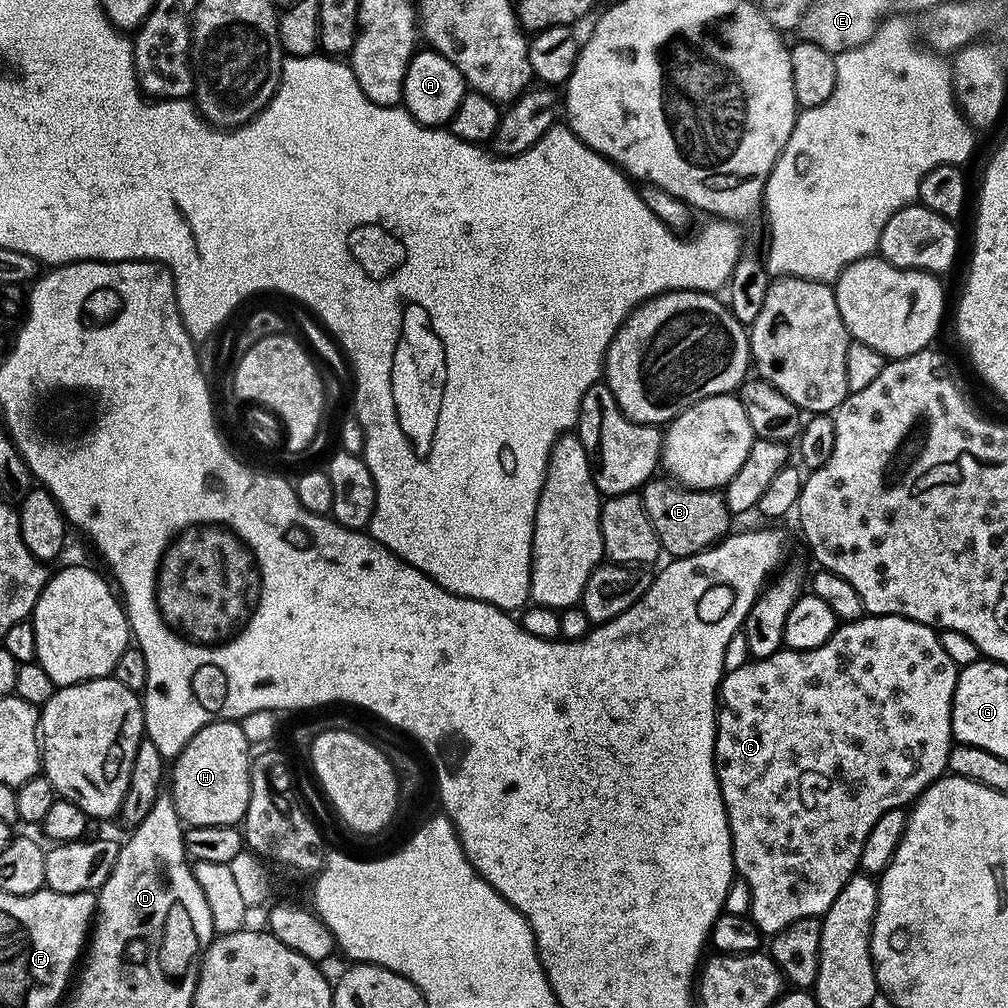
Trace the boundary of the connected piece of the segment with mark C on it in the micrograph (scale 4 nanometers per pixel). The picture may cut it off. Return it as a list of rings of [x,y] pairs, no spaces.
[[[865,614],[858,620],[841,623],[836,631],[833,632],[832,637],[826,642],[822,642],[822,646],[818,646],[814,650],[802,650],[799,652],[793,648],[783,647],[780,651],[770,654],[770,658],[765,660],[749,659],[747,663],[738,666],[733,672],[727,673],[724,679],[721,680],[718,693],[718,715],[716,717],[716,777],[720,783],[722,802],[726,806],[728,825],[730,826],[732,867],[735,875],[739,879],[744,880],[746,886],[749,887],[748,912],[750,913],[750,919],[756,923],[757,930],[765,937],[777,936],[779,932],[786,930],[786,926],[790,926],[799,920],[823,918],[830,910],[830,906],[834,906],[834,898],[838,898],[842,886],[846,886],[846,882],[859,869],[862,846],[866,842],[866,834],[870,834],[870,830],[874,830],[874,822],[878,822],[878,818],[882,818],[882,814],[886,814],[890,810],[911,805],[935,780],[939,780],[941,776],[948,772],[948,755],[954,743],[952,734],[952,699],[956,689],[957,675],[956,664],[950,662],[950,657],[946,655],[946,650],[942,650],[942,642],[937,629],[926,626],[922,622],[914,622],[910,618],[902,618],[901,616],[869,616]]]

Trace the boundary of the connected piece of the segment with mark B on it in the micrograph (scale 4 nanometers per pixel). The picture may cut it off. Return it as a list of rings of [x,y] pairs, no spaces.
[[[653,478],[644,485],[642,499],[646,514],[660,539],[661,549],[669,557],[679,558],[705,552],[713,544],[719,544],[725,536],[729,535],[728,504],[719,491],[685,488],[677,486],[671,479],[660,479]]]

